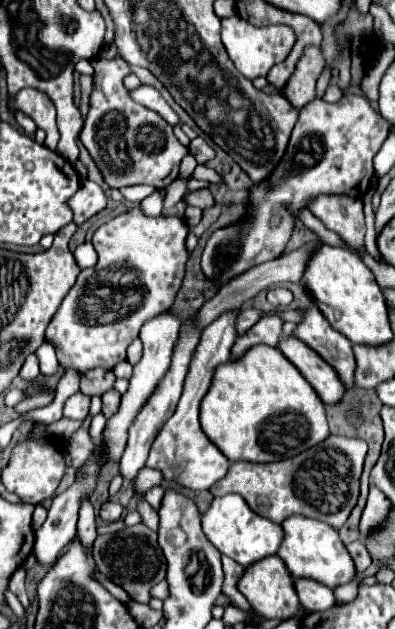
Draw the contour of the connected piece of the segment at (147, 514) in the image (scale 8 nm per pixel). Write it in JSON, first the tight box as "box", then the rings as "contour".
{"box":[137,500,159,532],"contour":[[[139,500],[139,504],[137,504],[137,512],[141,514],[141,518],[143,518],[143,524],[147,526],[147,528],[151,528],[153,532],[157,532],[159,530],[159,514],[157,514],[157,510],[147,502],[147,500]]]}

